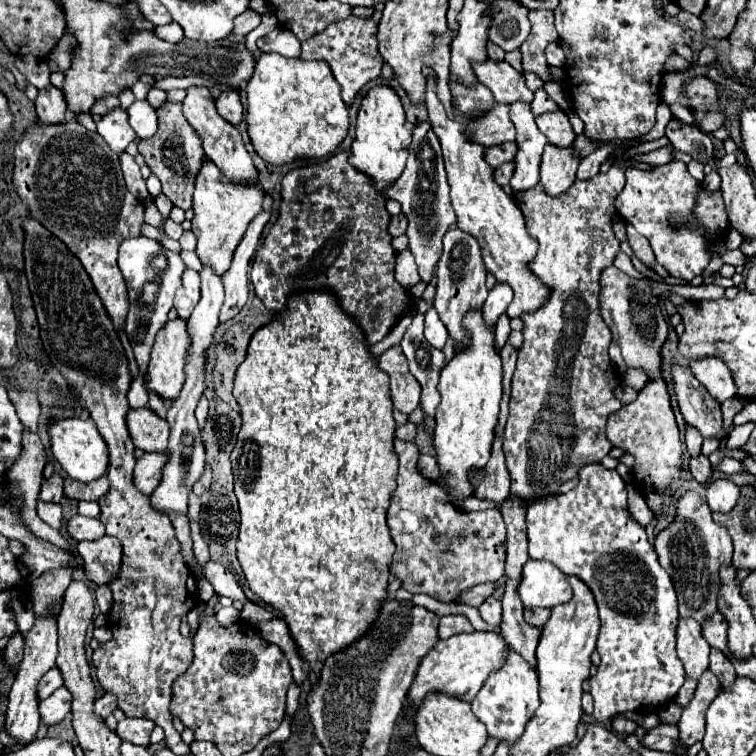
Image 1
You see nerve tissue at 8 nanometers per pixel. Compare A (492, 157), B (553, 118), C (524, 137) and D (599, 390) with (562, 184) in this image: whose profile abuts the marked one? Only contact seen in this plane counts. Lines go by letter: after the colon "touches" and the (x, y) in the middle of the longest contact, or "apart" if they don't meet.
A: apart
B: touches (559, 146)
C: touches (540, 162)
D: touches (556, 195)

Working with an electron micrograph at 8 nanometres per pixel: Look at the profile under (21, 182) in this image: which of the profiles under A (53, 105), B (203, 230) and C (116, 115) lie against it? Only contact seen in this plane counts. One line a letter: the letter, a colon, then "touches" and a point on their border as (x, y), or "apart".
A: touches (52, 124)
B: apart
C: touches (107, 143)

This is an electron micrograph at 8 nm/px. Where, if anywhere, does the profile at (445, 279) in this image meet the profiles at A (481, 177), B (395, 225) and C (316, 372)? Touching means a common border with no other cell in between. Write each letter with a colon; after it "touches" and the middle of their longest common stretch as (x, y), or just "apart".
A: touches (477, 243)
B: apart
C: apart

